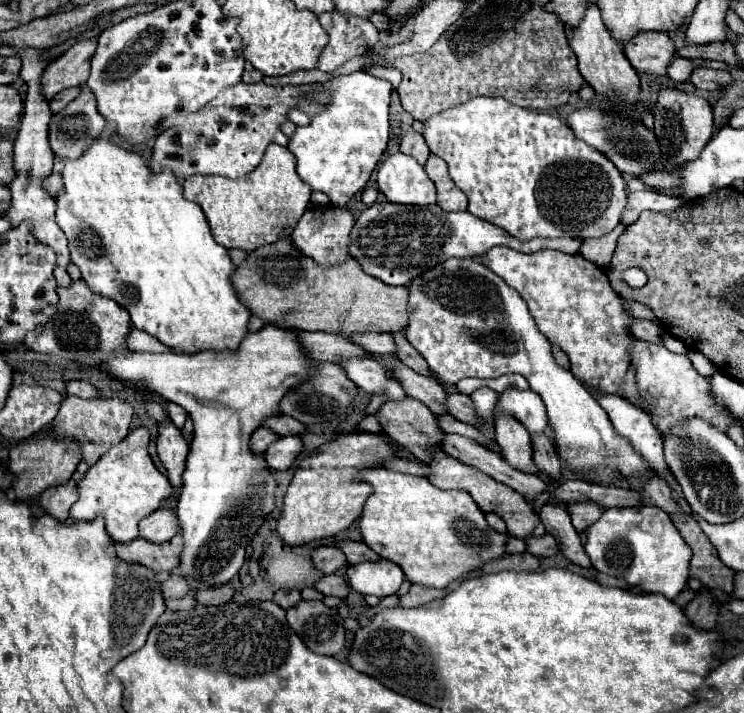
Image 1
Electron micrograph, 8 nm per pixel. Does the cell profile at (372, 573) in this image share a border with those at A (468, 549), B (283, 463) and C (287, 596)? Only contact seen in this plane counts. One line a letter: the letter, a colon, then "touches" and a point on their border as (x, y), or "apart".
A: touches (396, 565)
B: apart
C: apart

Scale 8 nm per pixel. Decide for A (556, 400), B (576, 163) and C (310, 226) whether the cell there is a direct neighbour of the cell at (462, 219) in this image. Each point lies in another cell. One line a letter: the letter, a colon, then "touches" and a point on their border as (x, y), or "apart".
A: touches (443, 261)
B: touches (515, 235)
C: touches (347, 248)

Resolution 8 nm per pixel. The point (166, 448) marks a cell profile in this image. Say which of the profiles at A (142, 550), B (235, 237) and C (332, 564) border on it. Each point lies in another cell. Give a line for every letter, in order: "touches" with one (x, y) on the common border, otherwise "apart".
A: apart
B: apart
C: apart

